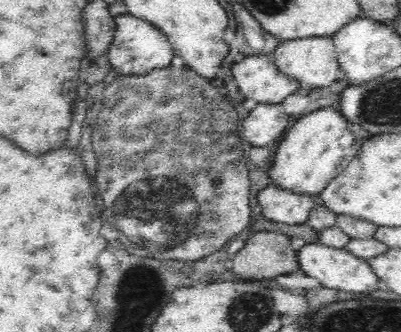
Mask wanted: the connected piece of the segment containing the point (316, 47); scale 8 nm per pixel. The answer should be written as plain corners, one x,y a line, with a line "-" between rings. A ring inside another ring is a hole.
332,37
281,40
272,53
283,74
309,86
325,86
342,77

